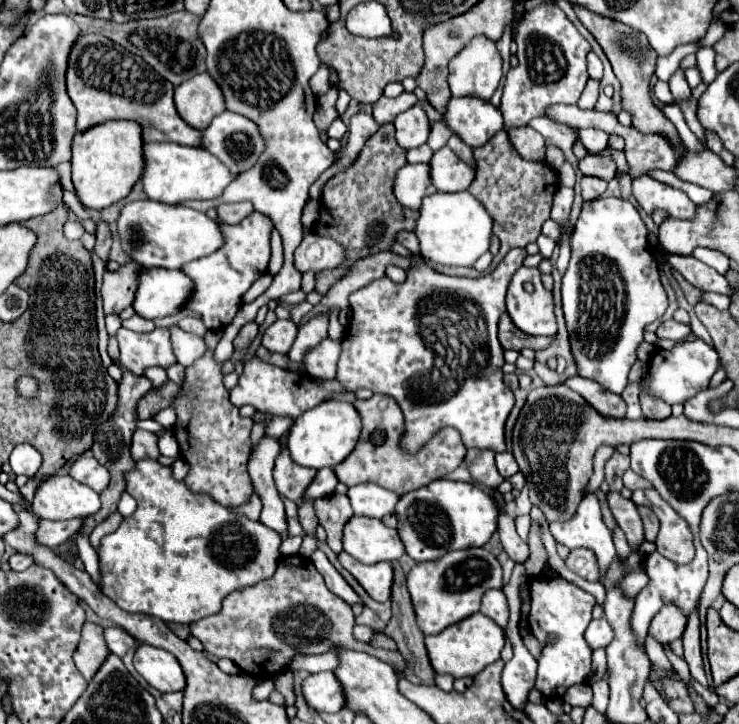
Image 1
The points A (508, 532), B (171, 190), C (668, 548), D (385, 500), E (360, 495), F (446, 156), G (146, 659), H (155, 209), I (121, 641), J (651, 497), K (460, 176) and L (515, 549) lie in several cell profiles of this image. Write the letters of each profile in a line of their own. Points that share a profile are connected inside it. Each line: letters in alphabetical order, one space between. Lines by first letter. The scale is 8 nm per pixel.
A L
B
C J
D E
F K
G
H
I

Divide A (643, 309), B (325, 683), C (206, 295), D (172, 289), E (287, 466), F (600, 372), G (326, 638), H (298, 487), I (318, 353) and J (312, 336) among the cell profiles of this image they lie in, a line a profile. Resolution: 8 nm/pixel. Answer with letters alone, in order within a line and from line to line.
A F
B
C
D
E H
G
I
J

